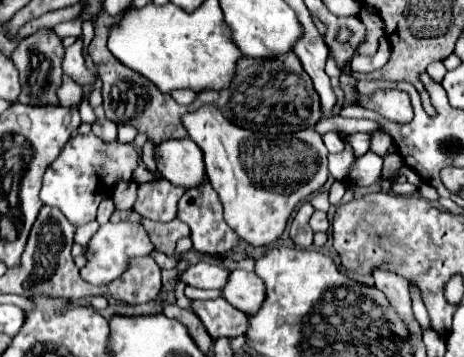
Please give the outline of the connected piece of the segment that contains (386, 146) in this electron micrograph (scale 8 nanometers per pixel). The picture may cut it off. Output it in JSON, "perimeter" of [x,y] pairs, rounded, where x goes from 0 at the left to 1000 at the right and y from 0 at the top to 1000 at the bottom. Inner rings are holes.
{"perimeter":[[[802,373],[802,412],[797,412],[806,429],[815,429],[819,440],[832,440],[836,429],[853,429],[853,406],[849,395],[828,378],[828,373]]]}

